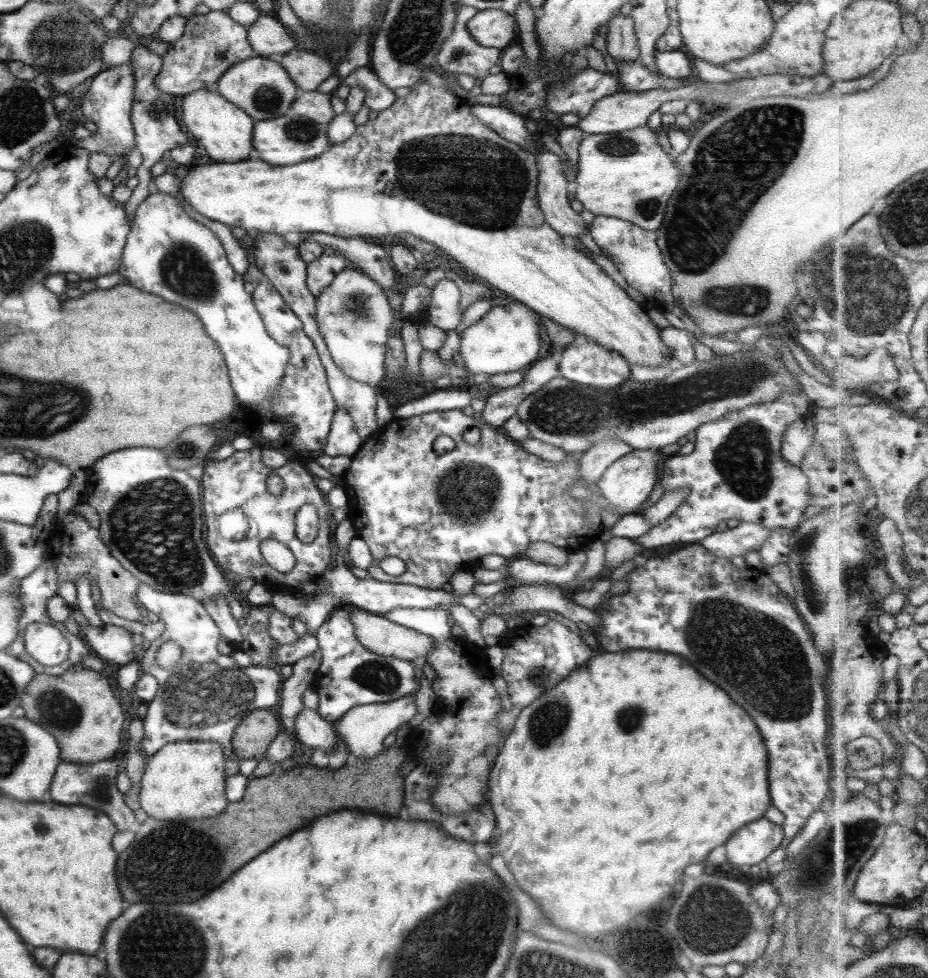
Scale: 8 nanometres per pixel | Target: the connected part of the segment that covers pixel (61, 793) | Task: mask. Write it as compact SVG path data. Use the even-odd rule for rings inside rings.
M112 757L93 764L61 762L55 767L55 774L48 788L51 800L57 804L75 804L104 812L117 831L133 831L137 826L133 811L125 806L123 795L115 787L115 775L118 771L117 759Z

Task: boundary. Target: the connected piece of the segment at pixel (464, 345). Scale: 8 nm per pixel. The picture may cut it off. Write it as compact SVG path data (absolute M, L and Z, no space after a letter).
M519 302L492 305L489 312L460 332L456 351L469 377L475 379L479 374L490 377L528 368L539 350L538 324L538 314Z

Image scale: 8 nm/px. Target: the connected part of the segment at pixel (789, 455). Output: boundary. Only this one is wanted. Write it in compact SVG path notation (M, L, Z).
M800 418L794 420L782 434L780 453L782 459L799 467L808 453L814 433L814 419Z

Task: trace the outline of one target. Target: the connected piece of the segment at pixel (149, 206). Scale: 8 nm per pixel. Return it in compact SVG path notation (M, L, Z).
M152 190L151 194L138 205L134 219L126 236L126 243L122 252L118 274L127 280L133 288L139 288L147 294L155 294L165 302L173 302L189 312L193 312L199 322L203 324L205 334L215 340L219 346L223 360L227 364L231 388L235 393L237 406L251 406L253 420L267 420L269 408L274 399L274 390L277 388L283 365L289 356L284 346L277 344L265 332L260 314L256 311L251 295L243 289L243 280L233 272L220 240L200 222L193 220L176 198Z

